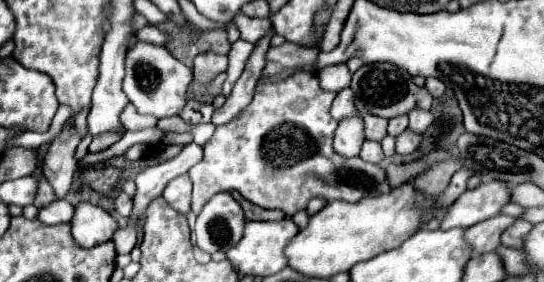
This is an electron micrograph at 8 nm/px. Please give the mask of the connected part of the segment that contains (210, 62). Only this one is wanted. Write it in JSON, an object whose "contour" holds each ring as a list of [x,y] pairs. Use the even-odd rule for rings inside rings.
{"contour":[[[212,51],[200,53],[194,59],[194,101],[198,103],[212,103],[214,97],[208,93],[208,85],[216,79],[216,75],[224,73],[228,65],[228,57],[226,55],[218,55]]]}

